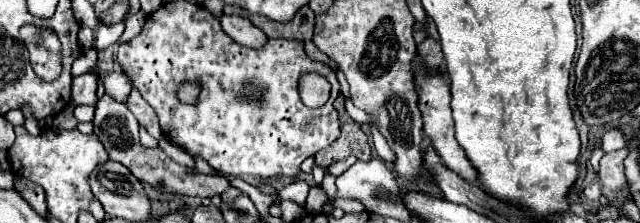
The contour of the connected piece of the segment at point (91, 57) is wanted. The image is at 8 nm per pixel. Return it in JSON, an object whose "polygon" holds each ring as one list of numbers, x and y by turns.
{"polygon":[[87,49,83,51,72,65,72,76,75,77,87,72,94,72,99,75,97,67,97,54,98,52,96,49]]}

